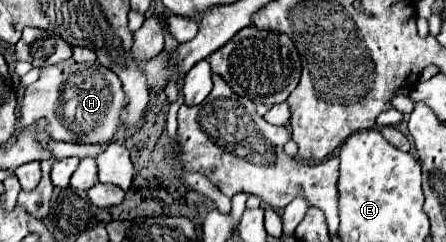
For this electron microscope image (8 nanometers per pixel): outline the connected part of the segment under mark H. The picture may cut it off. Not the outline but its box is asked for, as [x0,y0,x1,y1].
[22,59,126,143]

